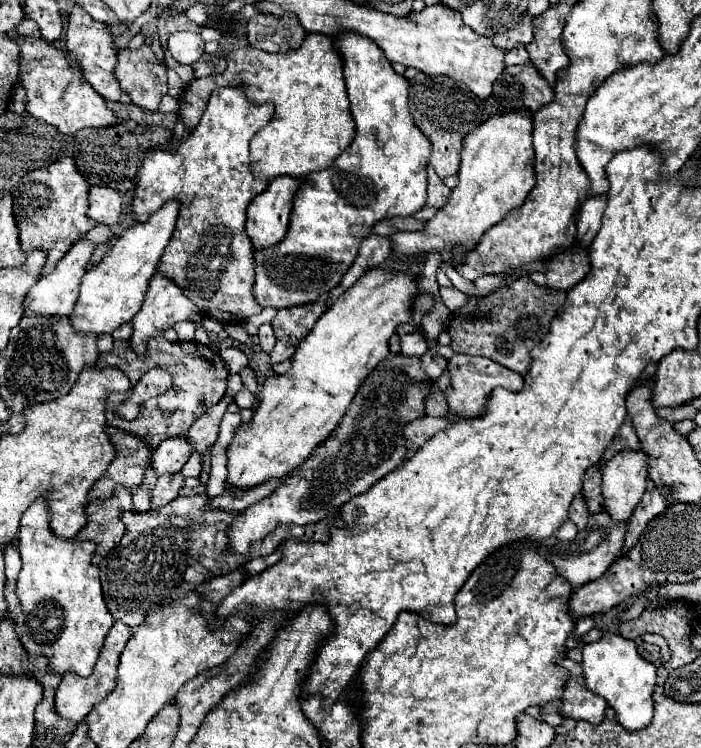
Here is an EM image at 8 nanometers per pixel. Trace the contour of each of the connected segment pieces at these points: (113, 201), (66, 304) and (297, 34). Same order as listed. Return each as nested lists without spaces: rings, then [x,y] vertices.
[[[92,187],[90,189],[90,207],[86,211],[98,223],[116,225],[122,211],[122,197],[110,187]]]
[[[82,237],[78,239],[70,251],[58,261],[56,269],[50,273],[50,275],[44,275],[38,279],[38,283],[28,291],[26,295],[26,311],[34,311],[34,313],[40,313],[40,315],[70,315],[74,311],[74,305],[78,301],[78,289],[80,289],[80,281],[84,277],[84,273],[88,271],[90,267],[90,259],[92,259],[92,253],[94,253],[96,245]]]
[[[256,15],[246,25],[248,43],[268,53],[278,53],[278,51],[300,47],[304,35],[306,35],[304,29],[292,17],[272,19],[268,15]]]

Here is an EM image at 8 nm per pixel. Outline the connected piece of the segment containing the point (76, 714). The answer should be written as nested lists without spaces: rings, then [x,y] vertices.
[[[114,621],[110,633],[106,635],[106,641],[104,641],[104,647],[100,651],[100,657],[94,665],[94,671],[90,677],[80,677],[76,673],[66,673],[62,677],[62,683],[58,685],[58,691],[56,691],[56,711],[66,717],[66,719],[72,719],[74,723],[80,723],[88,713],[90,709],[100,703],[114,687],[116,687],[116,669],[118,669],[118,659],[120,659],[120,653],[124,651],[128,639],[132,635],[132,629],[122,623],[122,621]]]

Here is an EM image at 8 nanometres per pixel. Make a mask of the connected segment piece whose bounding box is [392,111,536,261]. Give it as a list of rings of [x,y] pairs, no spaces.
[[[506,111],[492,115],[464,137],[462,161],[458,171],[458,185],[452,189],[450,201],[438,210],[424,231],[398,231],[392,235],[394,253],[406,261],[406,257],[440,251],[444,261],[450,261],[456,245],[464,245],[466,251],[474,249],[486,229],[496,225],[510,209],[522,205],[536,185],[534,173],[534,147],[532,147],[532,113],[530,111]]]

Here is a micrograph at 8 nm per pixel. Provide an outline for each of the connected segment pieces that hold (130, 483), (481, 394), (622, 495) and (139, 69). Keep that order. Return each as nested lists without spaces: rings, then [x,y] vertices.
[[[108,427],[108,435],[116,447],[116,459],[108,467],[108,477],[128,489],[138,487],[150,467],[152,447],[144,439],[116,427]]]
[[[454,355],[448,361],[448,371],[452,377],[450,387],[444,391],[450,411],[448,417],[454,417],[456,413],[460,417],[480,417],[486,411],[490,393],[496,387],[504,387],[508,391],[520,391],[524,387],[524,377],[512,369],[506,369],[504,365],[486,359],[486,357],[472,357],[472,355]]]
[[[624,449],[604,465],[604,509],[614,521],[628,519],[640,503],[648,487],[648,461],[642,449]]]
[[[150,45],[140,49],[120,49],[118,65],[114,69],[122,91],[126,91],[138,107],[156,111],[160,99],[168,93],[166,63],[160,61]]]

